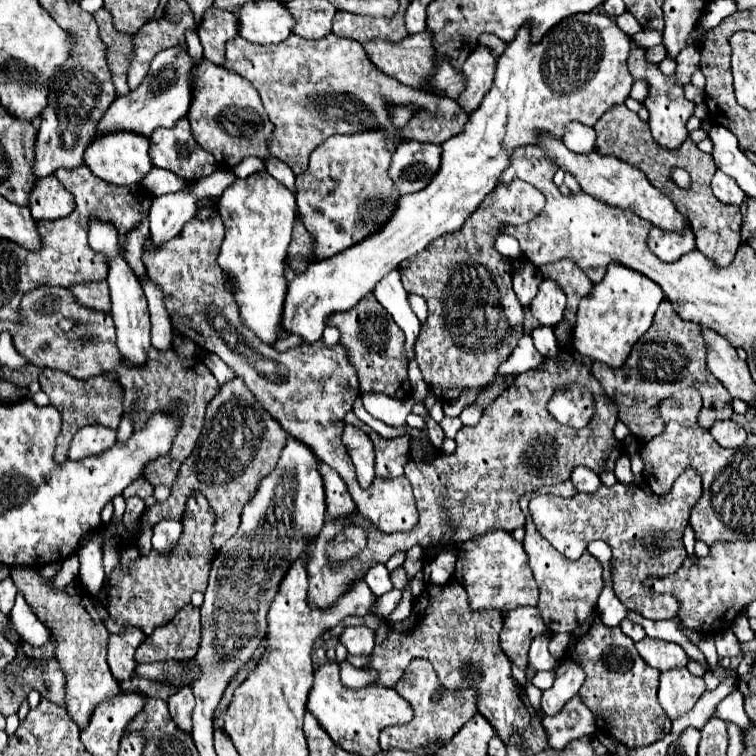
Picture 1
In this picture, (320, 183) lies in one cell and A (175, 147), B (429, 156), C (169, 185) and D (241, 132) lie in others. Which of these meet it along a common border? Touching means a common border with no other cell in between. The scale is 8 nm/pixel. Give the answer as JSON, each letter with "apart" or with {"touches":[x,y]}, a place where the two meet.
{"A":"apart","B":{"touches":[388,172]},"C":"apart","D":"apart"}

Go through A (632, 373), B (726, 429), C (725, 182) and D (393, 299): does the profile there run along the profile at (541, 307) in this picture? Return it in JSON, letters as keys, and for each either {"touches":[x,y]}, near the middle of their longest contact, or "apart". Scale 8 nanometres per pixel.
{"A":"apart","B":"apart","C":"apart","D":"apart"}

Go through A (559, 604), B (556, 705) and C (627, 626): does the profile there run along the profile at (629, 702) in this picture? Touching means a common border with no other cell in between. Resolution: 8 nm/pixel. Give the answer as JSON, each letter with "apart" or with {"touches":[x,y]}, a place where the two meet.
{"A":{"touches":[581,622]},"B":{"touches":[580,669]},"C":{"touches":[626,634]}}

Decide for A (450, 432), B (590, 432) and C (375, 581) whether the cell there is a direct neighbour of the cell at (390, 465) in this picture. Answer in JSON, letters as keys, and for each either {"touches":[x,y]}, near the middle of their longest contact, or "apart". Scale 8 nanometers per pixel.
{"A":"apart","B":{"touches":[404,467]},"C":"apart"}

